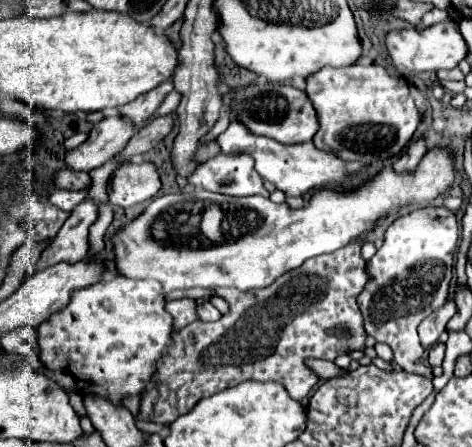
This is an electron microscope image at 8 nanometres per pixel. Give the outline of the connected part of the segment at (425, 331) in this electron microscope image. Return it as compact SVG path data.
M450 292L448 300L444 302L442 308L438 308L436 312L432 312L420 326L418 326L418 332L420 332L420 342L424 348L430 348L438 342L440 334L446 330L446 322L454 316L454 294Z

